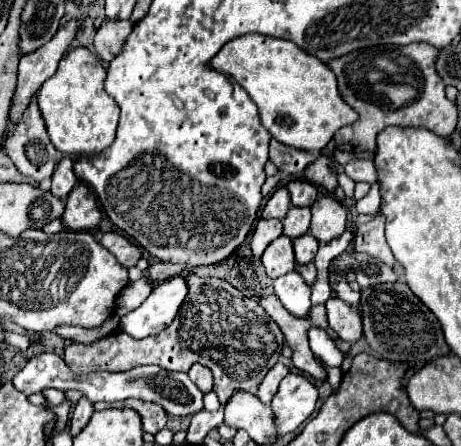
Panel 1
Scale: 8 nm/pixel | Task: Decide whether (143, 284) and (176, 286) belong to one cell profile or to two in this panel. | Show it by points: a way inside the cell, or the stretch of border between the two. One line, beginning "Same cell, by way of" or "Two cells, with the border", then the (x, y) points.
Two cells, with the border (119, 319), (140, 307), (141, 303), (151, 294), (153, 285)

